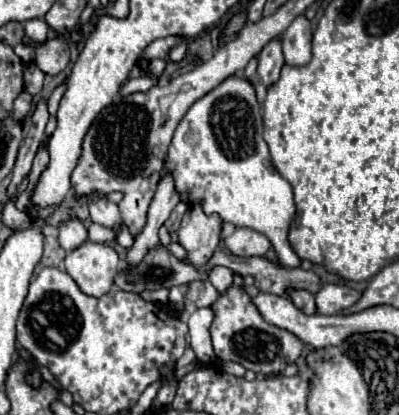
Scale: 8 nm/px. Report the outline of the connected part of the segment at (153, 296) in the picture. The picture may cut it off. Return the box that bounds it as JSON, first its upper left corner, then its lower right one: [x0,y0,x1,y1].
[140,288,169,304]

